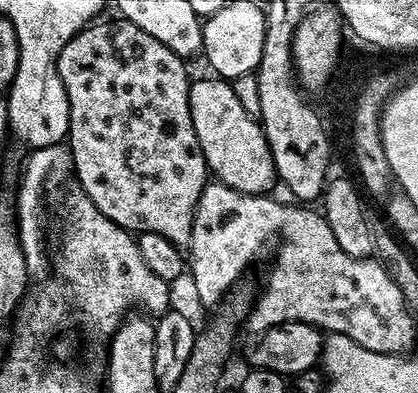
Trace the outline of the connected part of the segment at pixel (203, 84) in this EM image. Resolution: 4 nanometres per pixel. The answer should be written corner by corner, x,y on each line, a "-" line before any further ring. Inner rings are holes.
208,76
190,83
189,108
194,133
206,160
208,171
216,181
250,196
264,195
276,183
272,162
262,125
243,108
230,81
-
216,175
216,176
215,176

